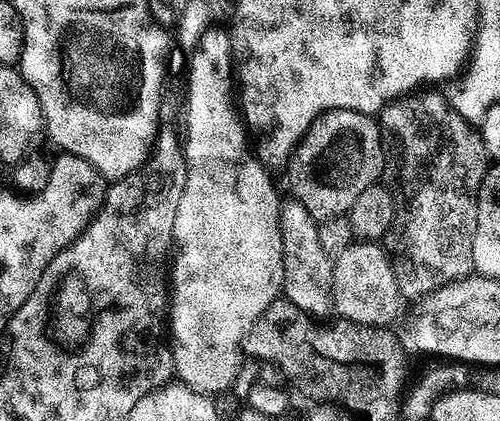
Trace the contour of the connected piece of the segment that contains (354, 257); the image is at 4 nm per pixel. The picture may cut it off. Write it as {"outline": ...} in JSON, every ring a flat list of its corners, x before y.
{"outline":[[351,243,333,259,328,291,330,306,343,321,361,328,382,328,394,314,395,298,398,298,396,281,383,247,379,243]]}

